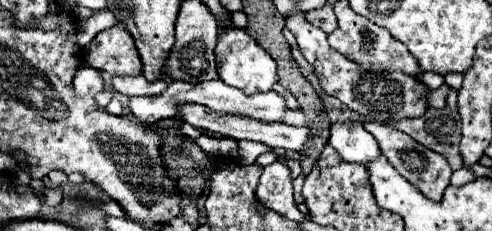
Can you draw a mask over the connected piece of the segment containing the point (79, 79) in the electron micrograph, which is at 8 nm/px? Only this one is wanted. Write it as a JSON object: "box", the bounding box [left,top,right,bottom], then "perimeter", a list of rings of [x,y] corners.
{"box":[73,68,103,96],"perimeter":[[[79,68],[73,80],[73,88],[79,96],[95,96],[103,90],[103,80],[95,68]]]}

